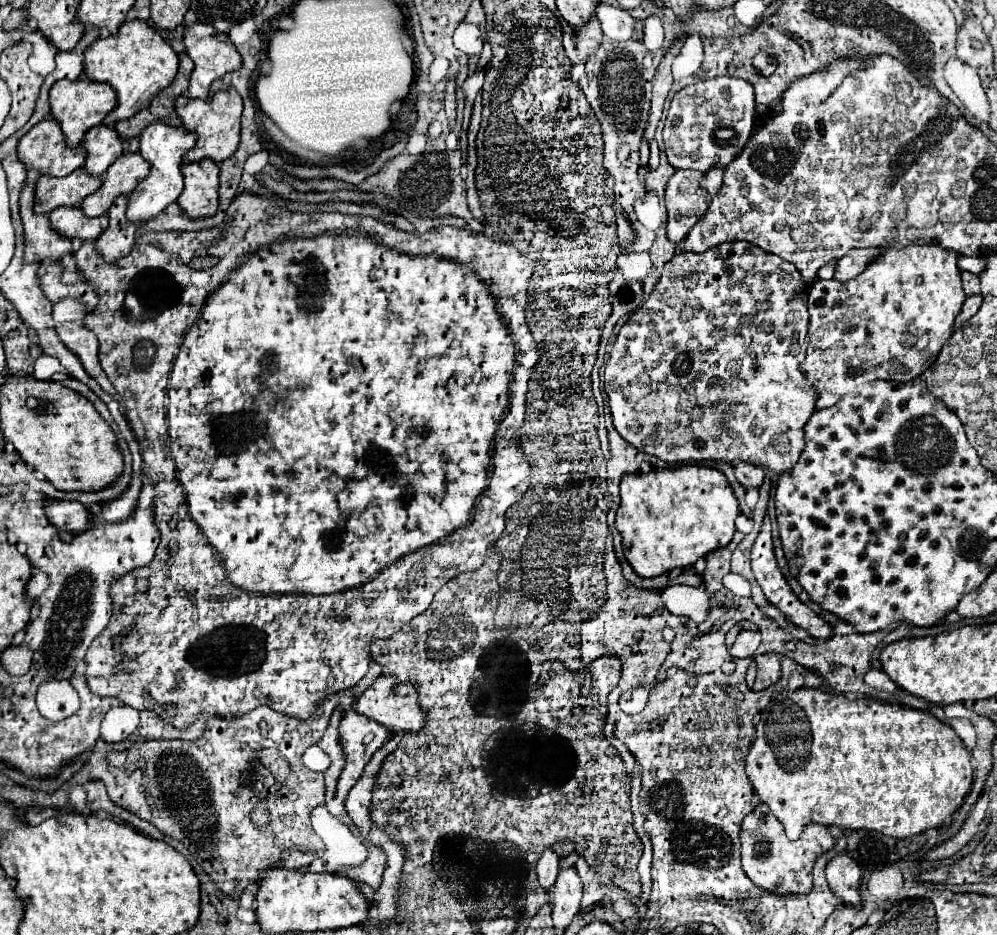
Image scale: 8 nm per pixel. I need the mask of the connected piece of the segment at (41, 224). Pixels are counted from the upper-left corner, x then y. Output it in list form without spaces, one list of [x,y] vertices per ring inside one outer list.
[[[25,183],[21,187],[21,197],[19,197],[21,219],[23,219],[23,227],[25,227],[25,263],[41,263],[41,261],[47,261],[47,259],[51,259],[51,261],[63,259],[71,251],[71,239],[57,233],[47,215],[37,215],[33,211],[33,201],[35,201],[35,185]]]

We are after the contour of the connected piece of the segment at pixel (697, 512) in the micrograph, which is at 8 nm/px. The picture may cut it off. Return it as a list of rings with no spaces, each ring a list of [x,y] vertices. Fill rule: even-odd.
[[[681,465],[671,469],[653,469],[651,473],[631,473],[621,481],[621,505],[617,509],[615,527],[621,533],[621,543],[625,557],[639,577],[657,577],[669,573],[677,567],[693,567],[697,559],[705,557],[709,551],[729,545],[735,533],[735,519],[739,515],[739,503],[727,477],[711,467]]]

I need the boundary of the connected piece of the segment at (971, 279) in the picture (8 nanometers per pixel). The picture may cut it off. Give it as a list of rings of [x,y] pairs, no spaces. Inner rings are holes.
[[[961,271],[961,281],[963,281],[963,291],[965,295],[977,295],[981,293],[981,285],[979,285],[979,277],[969,273],[969,271]]]

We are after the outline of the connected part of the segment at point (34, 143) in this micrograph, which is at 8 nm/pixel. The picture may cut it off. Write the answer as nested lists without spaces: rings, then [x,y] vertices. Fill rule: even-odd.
[[[45,117],[29,133],[25,133],[17,151],[21,155],[21,161],[25,161],[27,167],[35,167],[41,175],[51,175],[51,177],[65,177],[75,169],[83,167],[85,155],[87,155],[83,147],[77,147],[77,149],[67,147],[65,135],[53,117]]]

